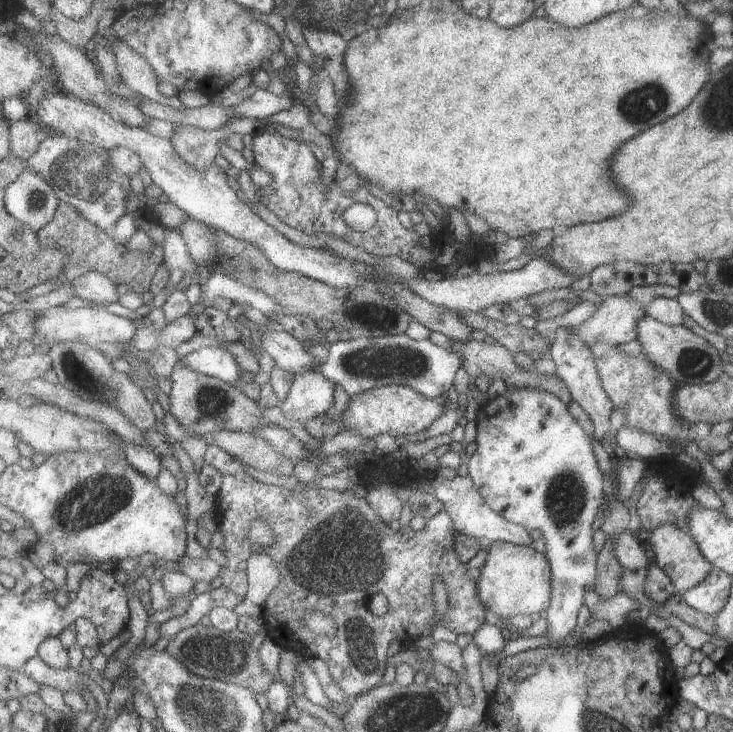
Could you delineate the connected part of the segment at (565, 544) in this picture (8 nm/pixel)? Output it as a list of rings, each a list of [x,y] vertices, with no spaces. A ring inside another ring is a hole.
[[[505,387],[505,390],[496,397],[488,398],[485,402],[483,402],[480,407],[478,408],[479,412],[477,416],[474,418],[474,422],[476,423],[476,437],[475,437],[475,444],[476,449],[473,452],[473,454],[470,456],[470,458],[465,462],[466,468],[467,468],[467,476],[472,480],[473,486],[479,491],[479,494],[483,497],[483,500],[485,501],[485,504],[493,510],[494,513],[500,514],[506,521],[509,521],[510,523],[515,523],[516,525],[522,526],[523,528],[526,528],[527,530],[535,529],[540,530],[542,537],[541,537],[541,543],[544,555],[547,557],[548,563],[550,564],[550,603],[548,604],[548,607],[543,612],[544,621],[546,624],[546,631],[544,632],[544,636],[547,637],[547,640],[550,642],[550,646],[543,646],[545,647],[553,647],[553,648],[561,648],[561,646],[564,644],[562,640],[565,640],[565,638],[569,638],[570,634],[573,634],[573,630],[575,630],[575,618],[577,618],[577,610],[579,610],[579,607],[583,604],[582,598],[583,598],[583,590],[586,587],[588,590],[594,590],[594,587],[592,584],[594,583],[594,580],[596,579],[596,554],[593,552],[593,542],[591,541],[591,536],[593,531],[591,531],[591,522],[593,522],[593,516],[595,516],[595,512],[597,512],[597,508],[599,508],[599,504],[603,502],[602,499],[602,475],[599,471],[599,468],[597,467],[597,462],[595,461],[595,454],[593,454],[593,446],[591,446],[591,438],[583,431],[583,428],[577,421],[575,421],[575,418],[567,411],[567,406],[564,402],[561,402],[561,399],[554,395],[553,393],[549,393],[547,391],[544,391],[543,389],[536,389],[533,387]]]

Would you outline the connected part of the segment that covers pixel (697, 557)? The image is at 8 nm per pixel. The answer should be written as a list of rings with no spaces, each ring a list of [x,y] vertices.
[[[663,523],[657,525],[656,529],[650,533],[649,542],[654,552],[655,562],[659,568],[666,572],[679,593],[697,586],[714,569],[712,564],[705,560],[705,557],[698,549],[697,543],[687,531],[669,523]]]

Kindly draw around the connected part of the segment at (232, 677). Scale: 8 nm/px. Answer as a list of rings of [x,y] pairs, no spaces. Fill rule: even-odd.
[[[199,623],[192,627],[177,628],[173,631],[173,640],[165,650],[181,659],[195,674],[208,679],[221,679],[251,689],[255,694],[261,692],[267,695],[272,684],[279,680],[273,678],[266,669],[258,648],[253,646],[252,636],[241,629],[238,631],[238,634],[223,632],[212,624],[203,626]]]

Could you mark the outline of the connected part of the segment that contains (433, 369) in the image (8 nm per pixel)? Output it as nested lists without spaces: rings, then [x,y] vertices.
[[[406,333],[379,338],[344,336],[332,343],[328,352],[328,359],[319,366],[319,372],[334,383],[342,384],[350,395],[387,385],[407,385],[425,398],[441,397],[453,386],[456,370],[461,367],[458,354],[438,347],[426,338],[413,338]]]

